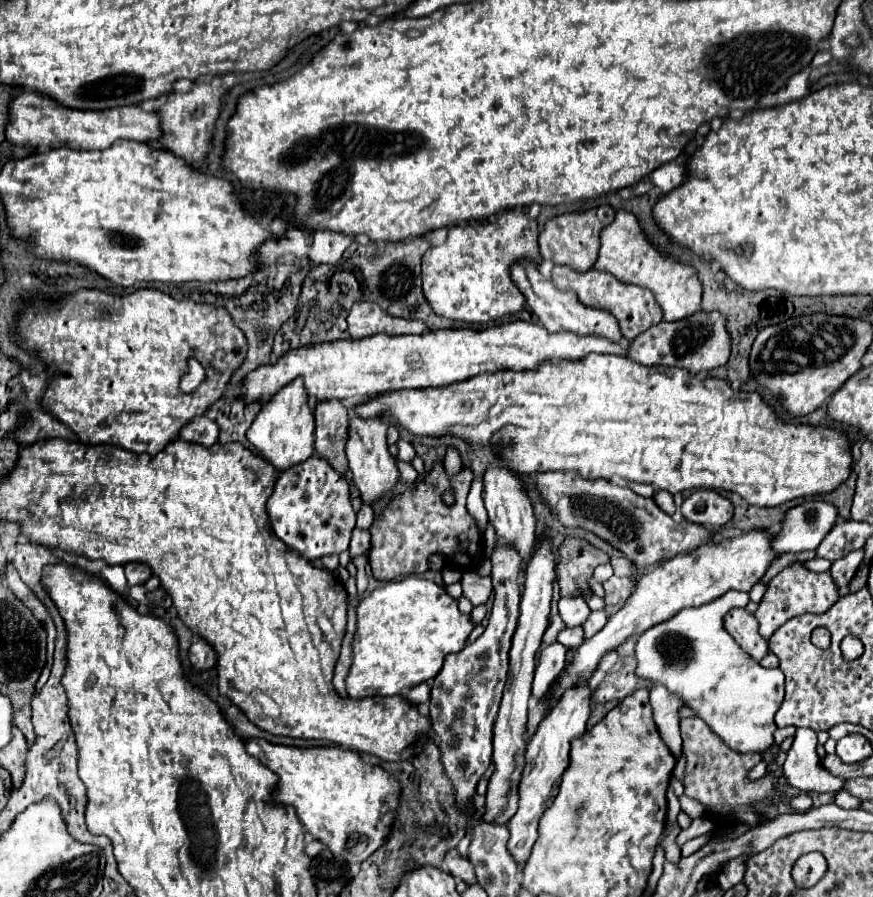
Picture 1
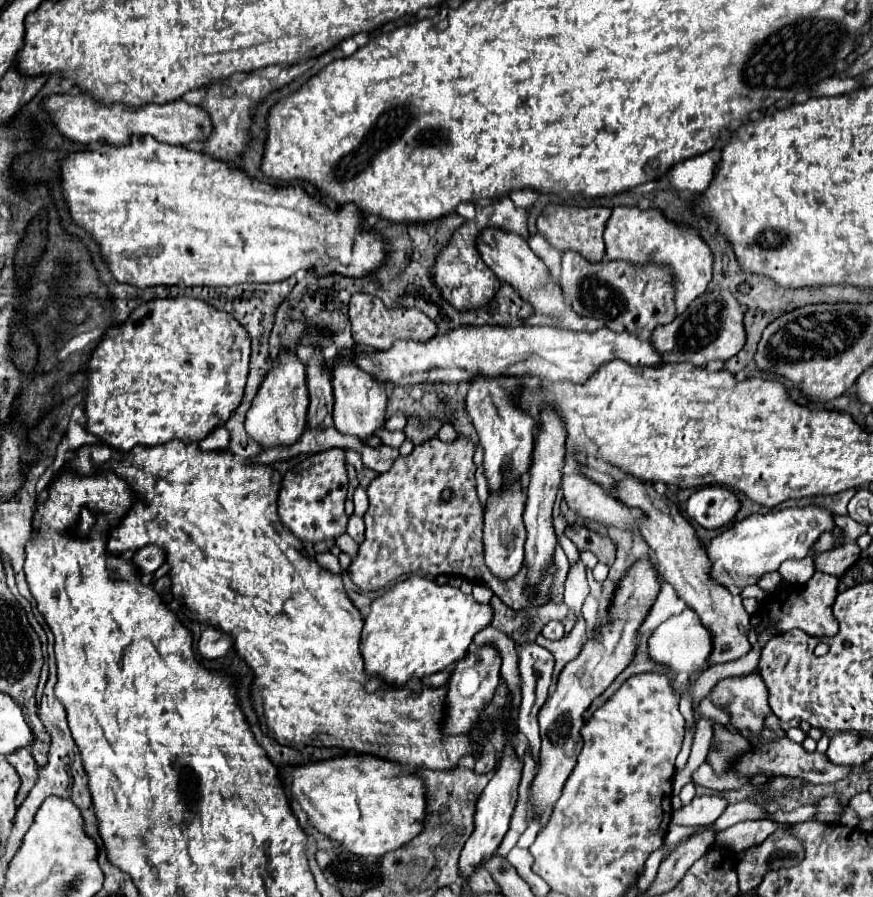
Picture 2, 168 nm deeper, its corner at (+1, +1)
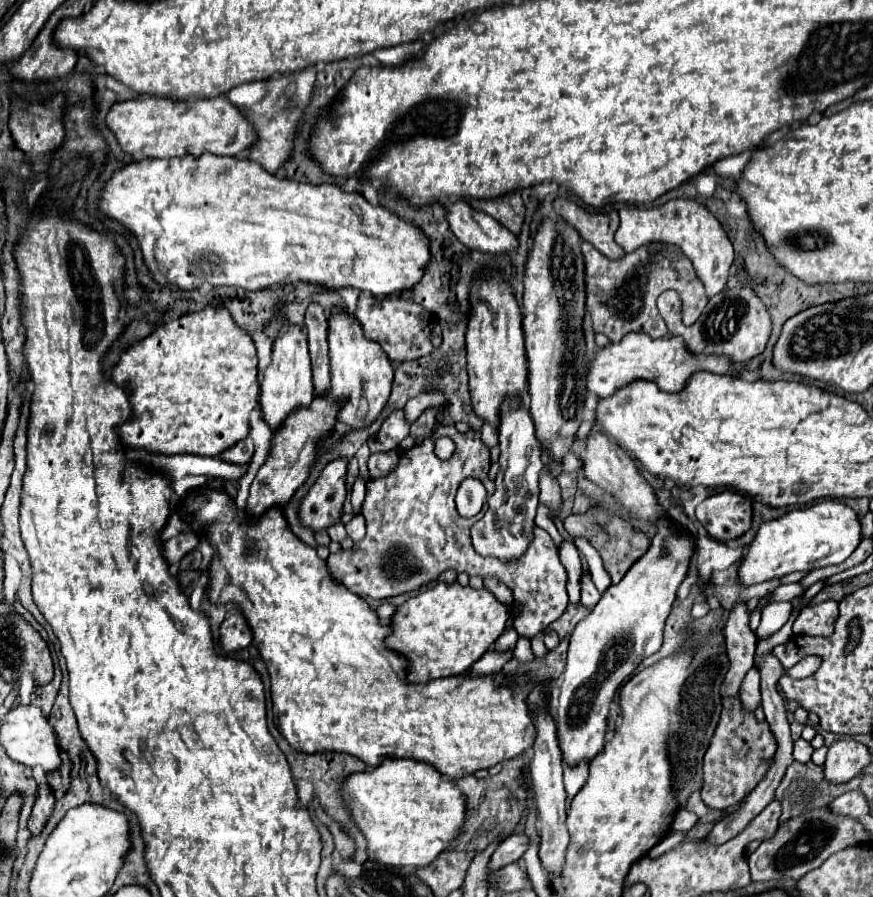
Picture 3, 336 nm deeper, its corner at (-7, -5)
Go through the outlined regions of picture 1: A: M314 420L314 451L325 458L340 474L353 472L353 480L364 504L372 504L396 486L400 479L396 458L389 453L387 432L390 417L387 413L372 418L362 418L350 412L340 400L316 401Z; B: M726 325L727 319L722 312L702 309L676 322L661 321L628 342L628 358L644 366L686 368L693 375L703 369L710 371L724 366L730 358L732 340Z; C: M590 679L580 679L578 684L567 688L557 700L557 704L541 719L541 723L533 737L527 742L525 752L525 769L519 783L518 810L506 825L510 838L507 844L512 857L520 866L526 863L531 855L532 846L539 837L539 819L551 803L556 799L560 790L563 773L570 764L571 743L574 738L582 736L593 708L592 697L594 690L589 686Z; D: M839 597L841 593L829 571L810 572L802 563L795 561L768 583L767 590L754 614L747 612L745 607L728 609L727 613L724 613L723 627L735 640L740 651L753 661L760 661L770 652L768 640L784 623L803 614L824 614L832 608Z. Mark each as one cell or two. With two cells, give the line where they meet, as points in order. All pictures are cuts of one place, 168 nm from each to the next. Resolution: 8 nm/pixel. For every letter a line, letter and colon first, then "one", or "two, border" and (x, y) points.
A: two, border (349, 411), (347, 415), (347, 437), (343, 443), (343, 453), (347, 460), (348, 470)
B: one
C: one
D: two, border (754, 614), (758, 633), (767, 641)

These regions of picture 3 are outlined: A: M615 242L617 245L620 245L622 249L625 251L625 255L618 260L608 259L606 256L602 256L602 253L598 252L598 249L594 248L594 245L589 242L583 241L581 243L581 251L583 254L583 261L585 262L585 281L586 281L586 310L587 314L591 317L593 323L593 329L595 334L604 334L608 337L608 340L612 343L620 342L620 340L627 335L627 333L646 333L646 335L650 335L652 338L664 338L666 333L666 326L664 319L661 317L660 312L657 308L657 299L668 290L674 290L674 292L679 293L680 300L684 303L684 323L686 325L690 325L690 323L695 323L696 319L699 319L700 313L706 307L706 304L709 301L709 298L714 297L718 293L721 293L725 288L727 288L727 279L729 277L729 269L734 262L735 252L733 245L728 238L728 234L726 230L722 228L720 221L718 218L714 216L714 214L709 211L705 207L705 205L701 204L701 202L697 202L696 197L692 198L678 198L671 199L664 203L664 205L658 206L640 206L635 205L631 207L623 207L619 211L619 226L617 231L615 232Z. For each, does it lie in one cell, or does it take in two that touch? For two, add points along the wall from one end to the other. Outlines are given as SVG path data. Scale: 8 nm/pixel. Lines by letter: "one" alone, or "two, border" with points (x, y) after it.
A: two, border (625, 253), (653, 241), (675, 244), (691, 262), (708, 298)

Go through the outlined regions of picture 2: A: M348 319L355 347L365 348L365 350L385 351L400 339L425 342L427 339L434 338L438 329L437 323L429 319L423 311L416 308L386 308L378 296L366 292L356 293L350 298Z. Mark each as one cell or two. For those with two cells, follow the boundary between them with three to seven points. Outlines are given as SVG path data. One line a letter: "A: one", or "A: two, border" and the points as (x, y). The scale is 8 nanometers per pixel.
A: one

